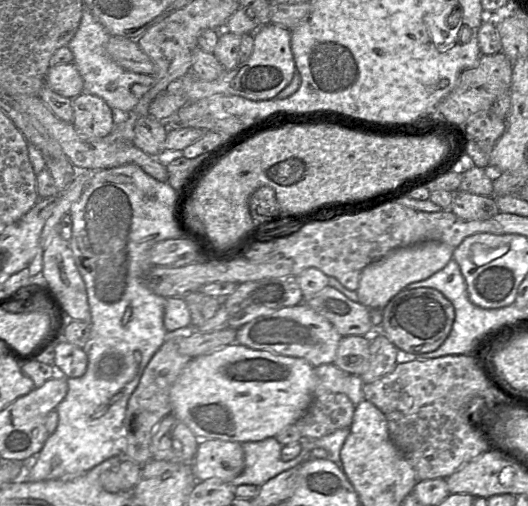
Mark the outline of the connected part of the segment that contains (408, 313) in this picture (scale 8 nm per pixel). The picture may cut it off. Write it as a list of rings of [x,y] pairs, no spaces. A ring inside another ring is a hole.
[[[428,287],[404,289],[382,309],[379,330],[400,352],[428,353],[443,344],[451,331],[454,319],[454,307],[440,291]]]

